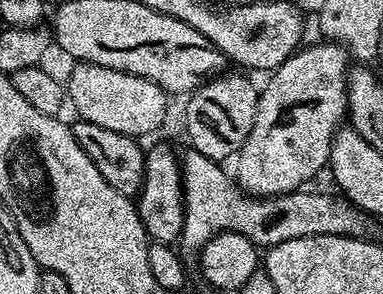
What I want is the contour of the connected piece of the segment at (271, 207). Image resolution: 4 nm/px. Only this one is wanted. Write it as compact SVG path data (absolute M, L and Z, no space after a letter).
M187 147L185 151L186 153L181 153L180 156L180 163L182 165L182 193L184 194L184 206L186 207L186 217L184 218L182 238L180 241L180 248L183 248L181 248L183 253L201 253L202 247L213 236L221 232L244 234L244 238L248 238L262 250L276 246L280 242L288 242L292 238L351 236L360 240L367 235L367 212L364 209L358 208L342 194L329 196L326 192L306 192L310 190L299 190L296 192L285 192L283 196L251 196L249 192L243 192L238 187L237 180L234 179L233 175L227 169L226 172L222 169L223 165L219 161L200 154L195 148Z

